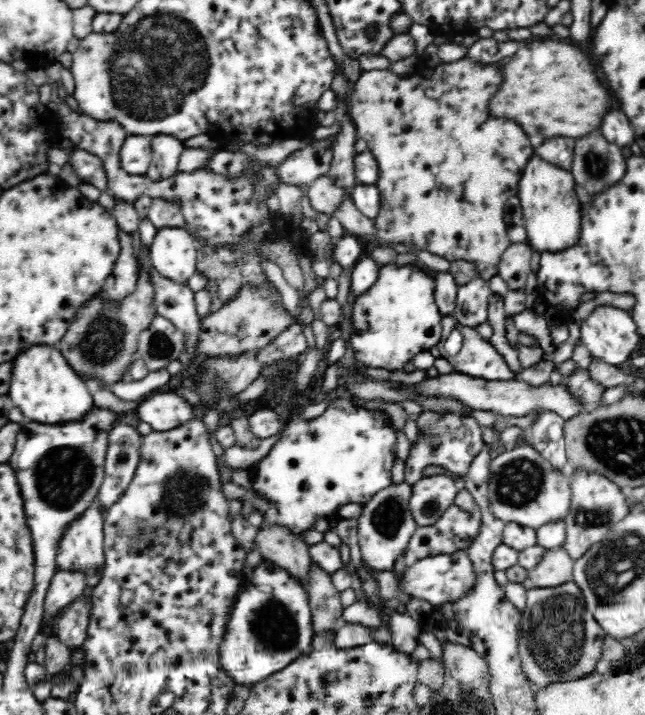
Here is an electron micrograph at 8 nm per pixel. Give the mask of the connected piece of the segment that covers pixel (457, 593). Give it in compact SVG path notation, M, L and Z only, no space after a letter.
M456 550L452 554L439 554L421 559L411 566L407 576L399 586L412 597L428 601L433 606L444 605L445 602L456 602L466 596L476 583L476 573L472 560L466 550Z

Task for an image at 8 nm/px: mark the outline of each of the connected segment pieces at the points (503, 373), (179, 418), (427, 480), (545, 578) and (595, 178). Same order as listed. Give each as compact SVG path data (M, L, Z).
M460 323L450 326L462 336L462 346L456 354L449 354L440 348L440 356L452 362L456 372L484 380L516 379L502 355L496 352L490 341L484 340L479 332Z
M156 391L144 402L136 405L135 411L142 422L148 422L154 431L164 432L192 420L192 404L175 391Z
M443 474L424 475L412 485L412 488L408 504L418 526L436 524L460 489L454 486L451 477Z
M563 548L545 550L542 560L527 577L535 587L552 588L573 580L574 564Z
M600 130L576 140L574 160L569 171L578 186L589 193L604 192L624 178L627 159L619 146L606 142Z

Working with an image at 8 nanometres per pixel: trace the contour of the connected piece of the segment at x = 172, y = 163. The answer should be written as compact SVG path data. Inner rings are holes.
M154 135L151 138L152 160L147 175L159 181L176 174L185 147L172 135Z

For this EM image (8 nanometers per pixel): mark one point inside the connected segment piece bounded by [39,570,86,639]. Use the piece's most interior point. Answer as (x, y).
(66, 588)

